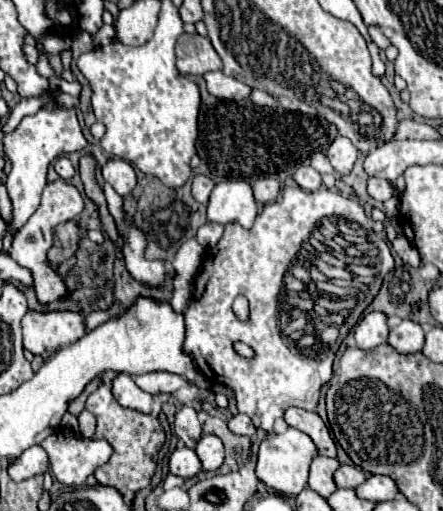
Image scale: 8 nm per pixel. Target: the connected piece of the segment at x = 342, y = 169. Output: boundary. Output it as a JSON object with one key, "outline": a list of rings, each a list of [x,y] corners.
{"outline":[[[337,136],[327,150],[327,158],[339,176],[351,172],[357,156],[359,156],[359,150],[353,146],[349,138],[343,138],[343,136]]]}

